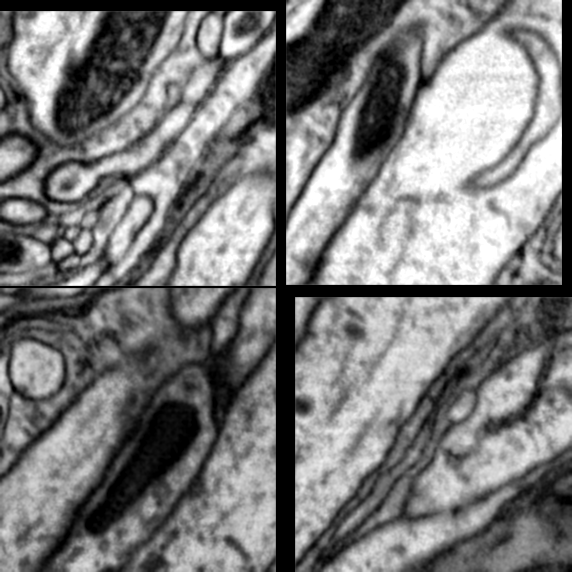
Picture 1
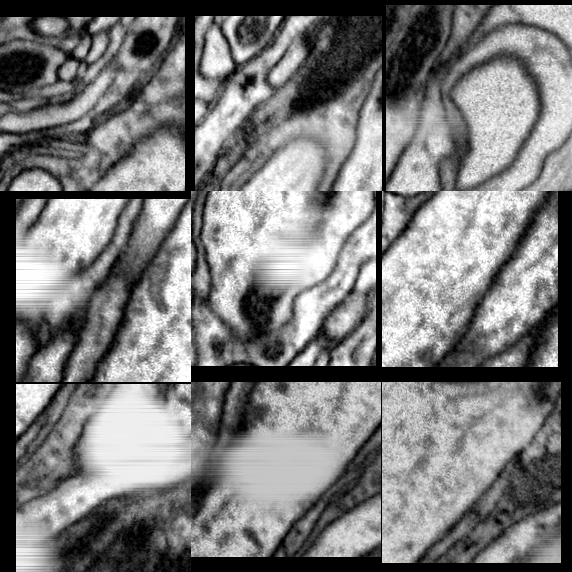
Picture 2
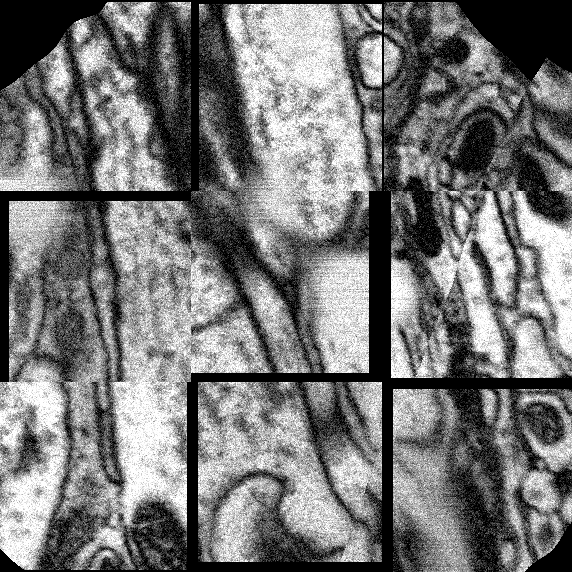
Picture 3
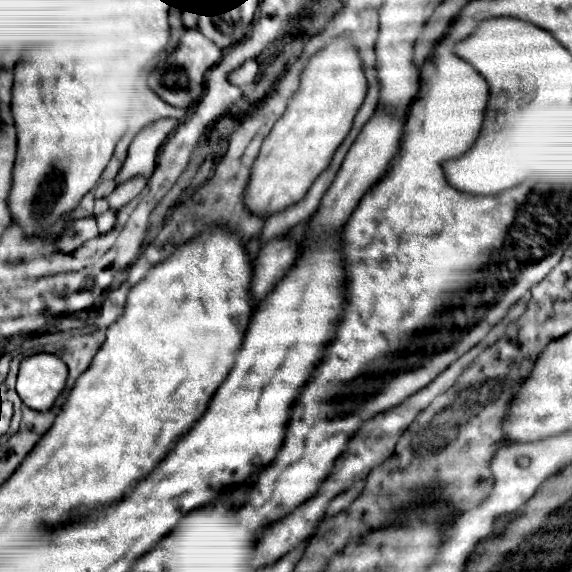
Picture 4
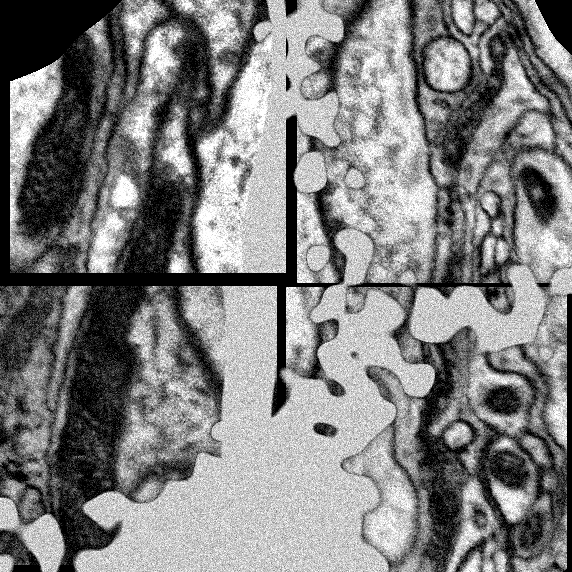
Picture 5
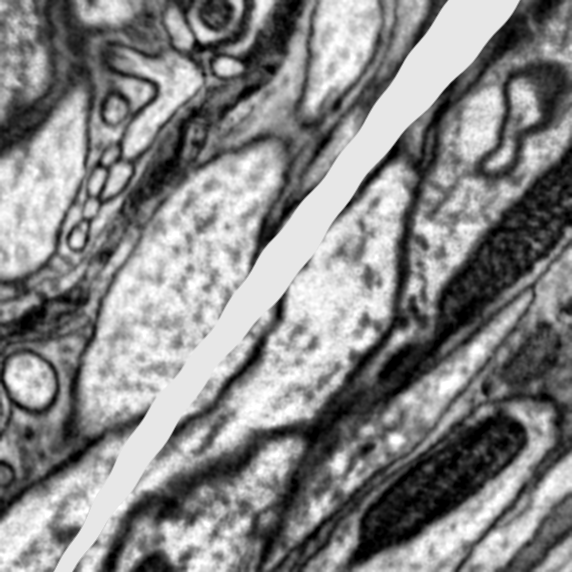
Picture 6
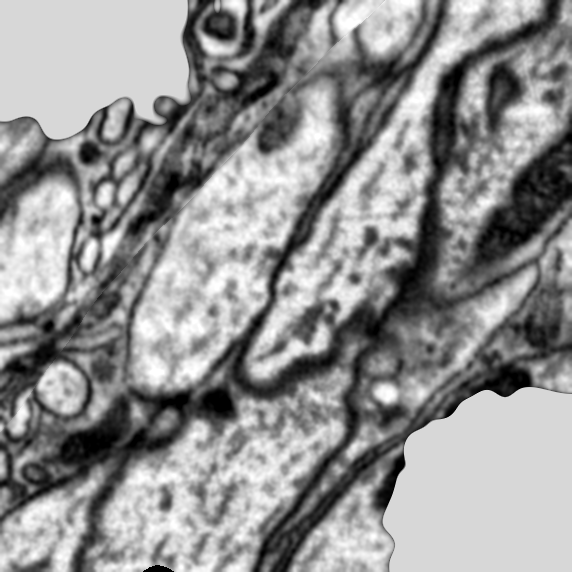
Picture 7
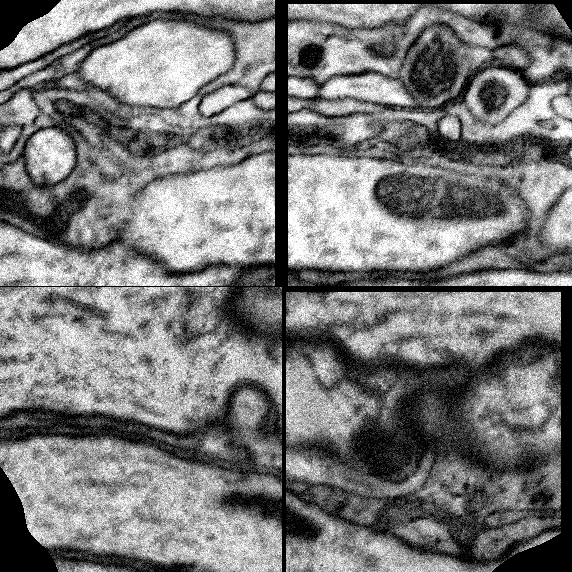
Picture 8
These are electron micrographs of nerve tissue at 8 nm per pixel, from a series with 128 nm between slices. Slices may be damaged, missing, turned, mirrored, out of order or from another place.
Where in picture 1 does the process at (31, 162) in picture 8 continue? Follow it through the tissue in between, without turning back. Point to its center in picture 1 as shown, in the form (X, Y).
(36, 370)

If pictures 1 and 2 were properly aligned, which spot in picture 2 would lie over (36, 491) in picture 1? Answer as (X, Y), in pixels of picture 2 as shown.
(413, 284)

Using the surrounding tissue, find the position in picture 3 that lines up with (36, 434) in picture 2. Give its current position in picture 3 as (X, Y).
(102, 302)

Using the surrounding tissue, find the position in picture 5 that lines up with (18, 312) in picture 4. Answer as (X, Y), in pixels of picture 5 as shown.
(510, 111)

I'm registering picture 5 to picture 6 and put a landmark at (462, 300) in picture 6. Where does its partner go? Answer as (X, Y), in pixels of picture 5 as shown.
(111, 366)

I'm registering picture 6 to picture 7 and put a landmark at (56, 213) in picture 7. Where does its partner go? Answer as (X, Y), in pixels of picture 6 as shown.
(53, 191)

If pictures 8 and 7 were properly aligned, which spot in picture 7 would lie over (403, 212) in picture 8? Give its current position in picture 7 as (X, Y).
(293, 135)

